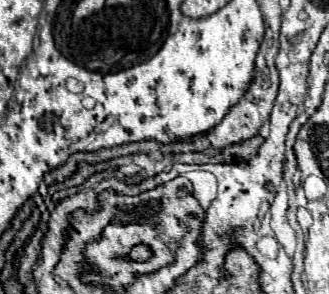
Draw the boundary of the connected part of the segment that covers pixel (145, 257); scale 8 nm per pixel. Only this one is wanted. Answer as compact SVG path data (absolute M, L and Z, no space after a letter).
M137 243L131 247L129 255L127 255L127 261L149 261L151 259L151 247L145 245L145 243Z

